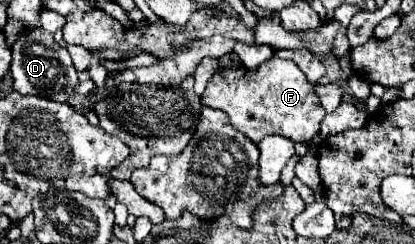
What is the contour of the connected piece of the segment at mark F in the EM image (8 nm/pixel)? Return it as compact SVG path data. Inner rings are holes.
M270 58L256 72L246 68L220 68L208 82L202 104L222 110L230 116L232 126L258 144L268 134L280 134L294 142L308 142L320 132L324 110L314 94L314 84L304 72L288 60Z

